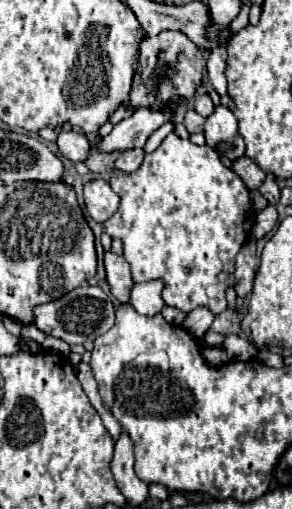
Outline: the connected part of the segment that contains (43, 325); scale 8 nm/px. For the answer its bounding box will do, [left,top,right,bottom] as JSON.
[34,285,116,345]

